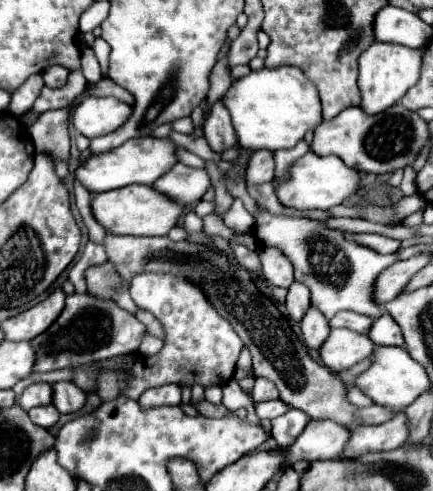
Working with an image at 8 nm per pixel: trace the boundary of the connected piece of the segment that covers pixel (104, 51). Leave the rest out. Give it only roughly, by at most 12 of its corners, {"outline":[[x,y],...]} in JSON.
{"outline":[[96,38],[92,50],[102,66],[102,76],[106,78],[110,46]]}

